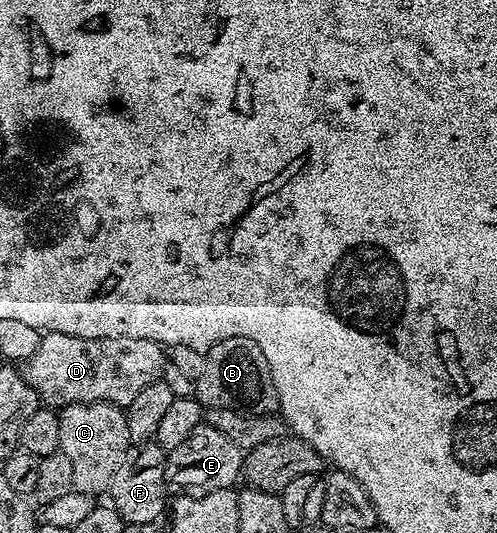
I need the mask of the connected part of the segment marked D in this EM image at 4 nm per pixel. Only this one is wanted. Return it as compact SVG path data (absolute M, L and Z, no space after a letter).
M45 332L40 349L24 364L24 374L32 389L36 389L39 400L47 408L61 409L73 403L115 403L125 408L148 385L159 382L168 362L167 352L162 344L140 337L104 337L85 339L72 337L68 333Z

